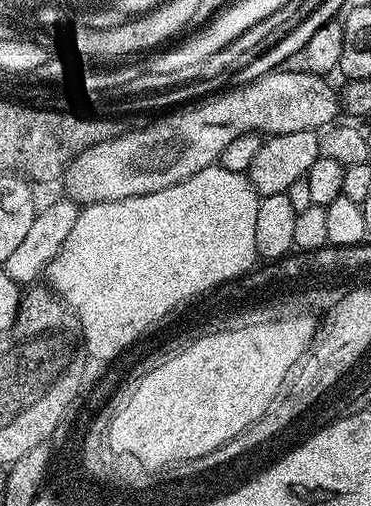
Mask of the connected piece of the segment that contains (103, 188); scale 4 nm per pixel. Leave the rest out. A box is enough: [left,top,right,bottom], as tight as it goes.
[62,68,342,204]

